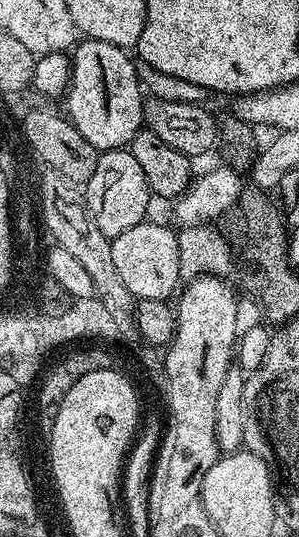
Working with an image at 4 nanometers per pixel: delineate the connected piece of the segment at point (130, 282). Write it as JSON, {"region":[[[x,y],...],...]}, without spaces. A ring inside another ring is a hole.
{"region":[[[147,219],[136,223],[124,235],[111,240],[112,263],[116,263],[116,275],[124,279],[124,287],[140,299],[170,301],[180,289],[180,247],[178,233],[158,221]]]}

